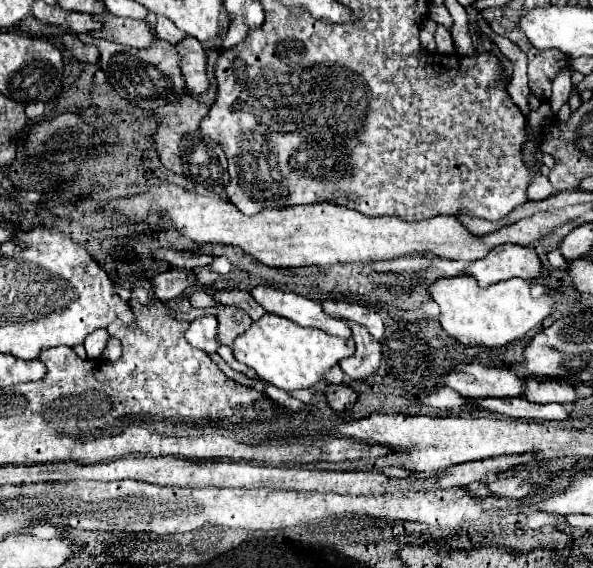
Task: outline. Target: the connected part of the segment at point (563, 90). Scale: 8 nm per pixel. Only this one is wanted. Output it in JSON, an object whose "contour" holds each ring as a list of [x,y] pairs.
{"contour":[[[572,68],[563,69],[552,82],[552,98],[550,98],[550,106],[554,112],[560,110],[562,104],[568,102],[568,96],[570,96],[570,90],[572,90],[572,80],[570,80],[570,74],[572,74]]]}

